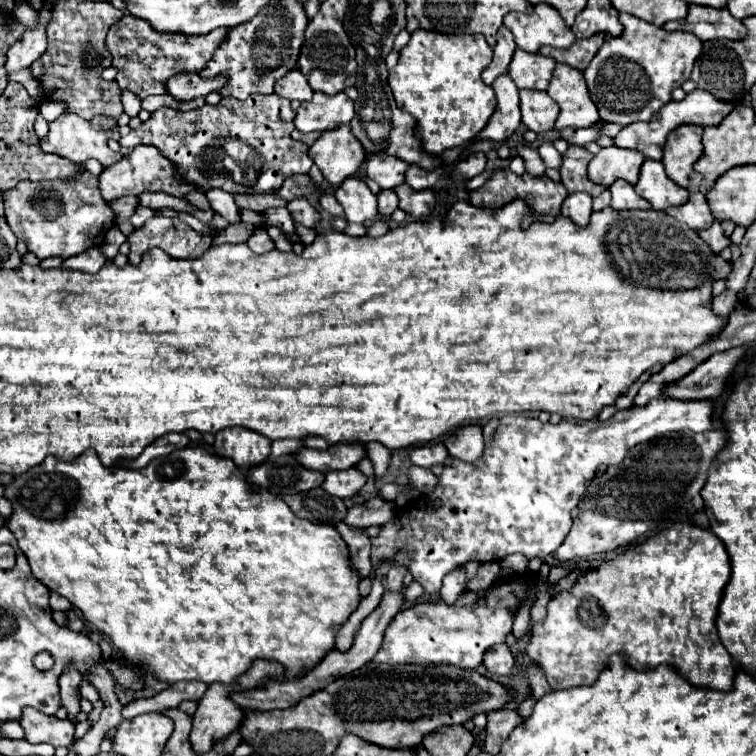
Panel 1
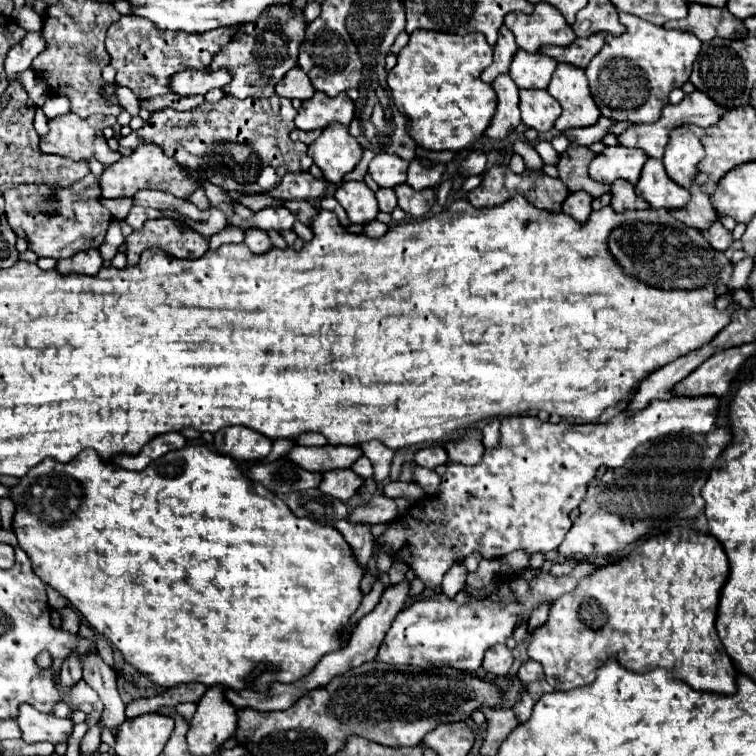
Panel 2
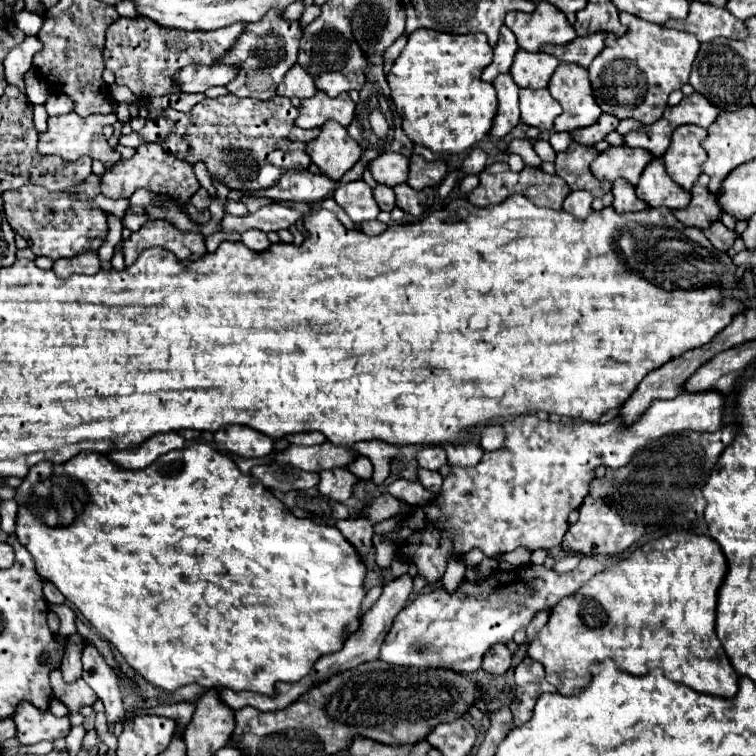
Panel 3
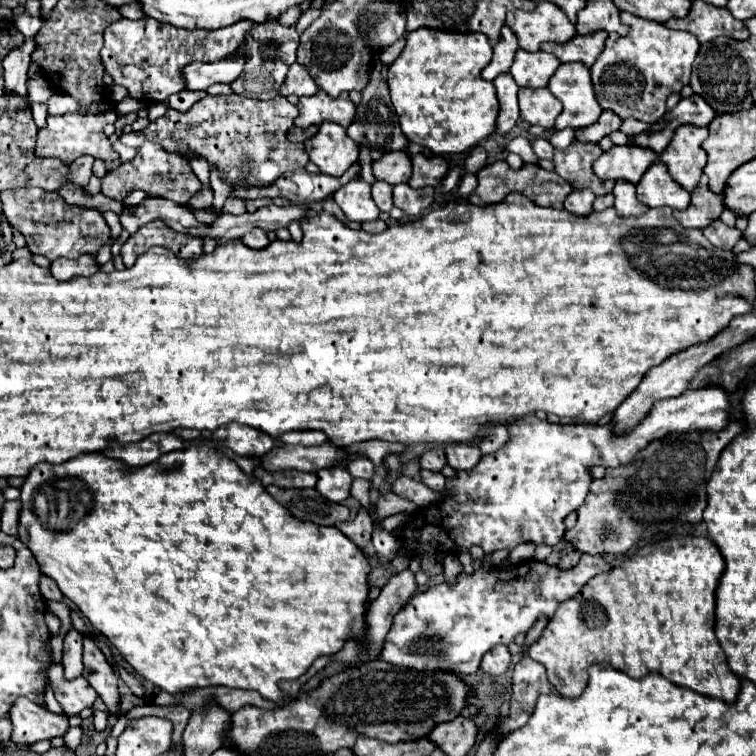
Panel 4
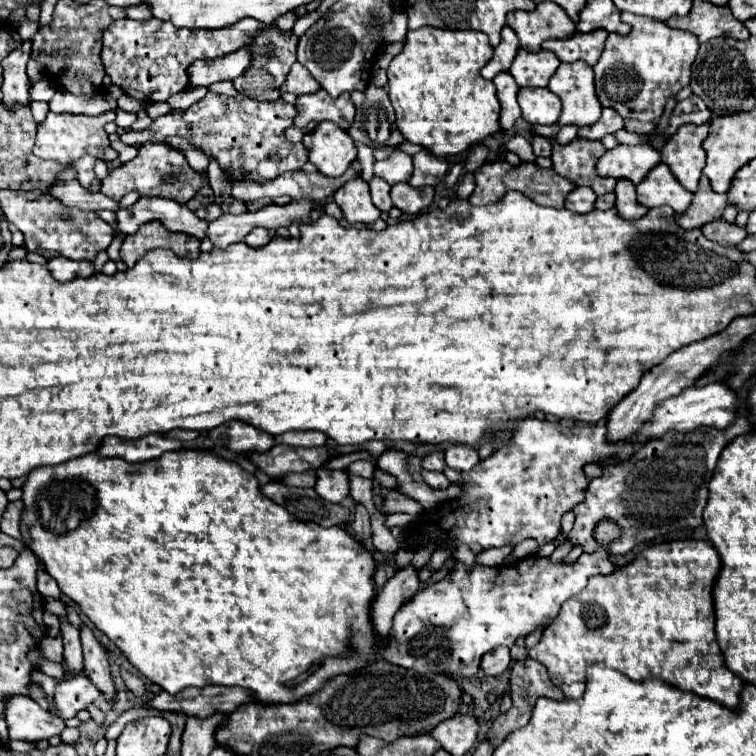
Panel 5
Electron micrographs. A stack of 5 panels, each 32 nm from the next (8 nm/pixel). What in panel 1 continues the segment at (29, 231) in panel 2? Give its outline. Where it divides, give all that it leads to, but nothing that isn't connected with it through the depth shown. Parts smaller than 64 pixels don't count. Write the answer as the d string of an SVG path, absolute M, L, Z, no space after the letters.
M82 172L72 178L30 182L24 180L14 188L2 192L6 222L18 240L26 242L28 250L40 260L50 256L76 256L92 246L100 246L104 234L114 224L114 212L108 202L102 200L98 190L98 178L90 172Z

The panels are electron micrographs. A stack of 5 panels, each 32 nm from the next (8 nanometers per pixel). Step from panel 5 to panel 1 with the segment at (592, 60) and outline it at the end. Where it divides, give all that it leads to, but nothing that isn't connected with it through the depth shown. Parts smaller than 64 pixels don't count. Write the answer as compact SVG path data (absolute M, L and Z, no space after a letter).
M590 36L590 38L584 38L584 40L576 40L572 44L572 48L566 48L566 50L544 46L544 48L540 48L540 54L550 56L556 62L568 64L576 70L584 70L588 66L588 62L592 60L592 56L596 56L596 52L600 50L602 42L604 42L604 36Z

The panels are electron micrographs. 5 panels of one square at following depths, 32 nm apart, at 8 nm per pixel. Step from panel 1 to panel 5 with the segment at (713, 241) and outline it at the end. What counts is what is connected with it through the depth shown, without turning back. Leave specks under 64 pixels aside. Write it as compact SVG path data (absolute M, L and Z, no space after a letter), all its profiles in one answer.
M714 220L712 224L706 224L702 232L708 240L714 240L720 246L736 246L746 238L744 228L738 228L736 224L728 224L724 220Z

